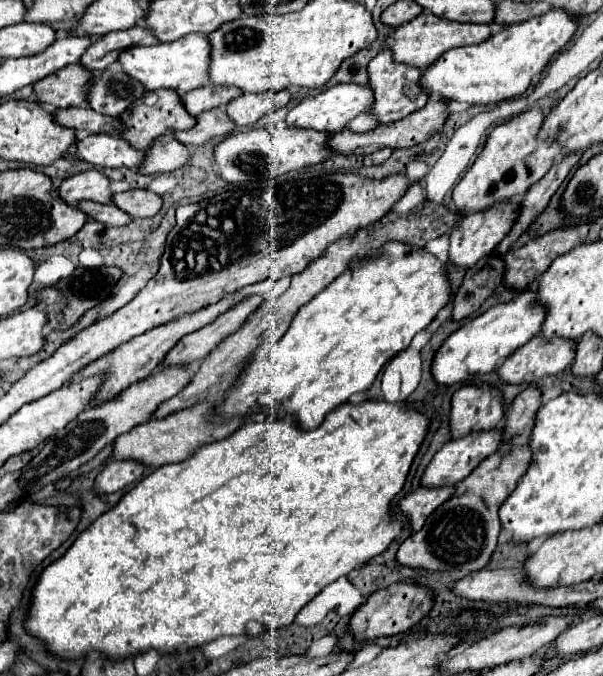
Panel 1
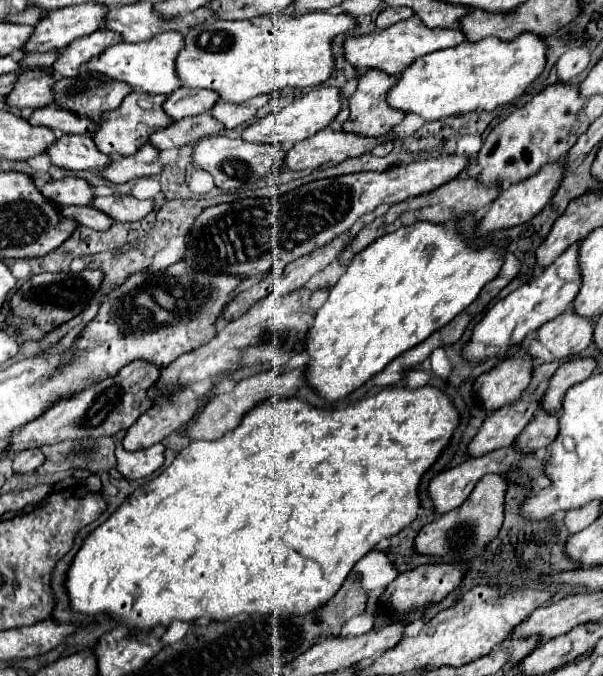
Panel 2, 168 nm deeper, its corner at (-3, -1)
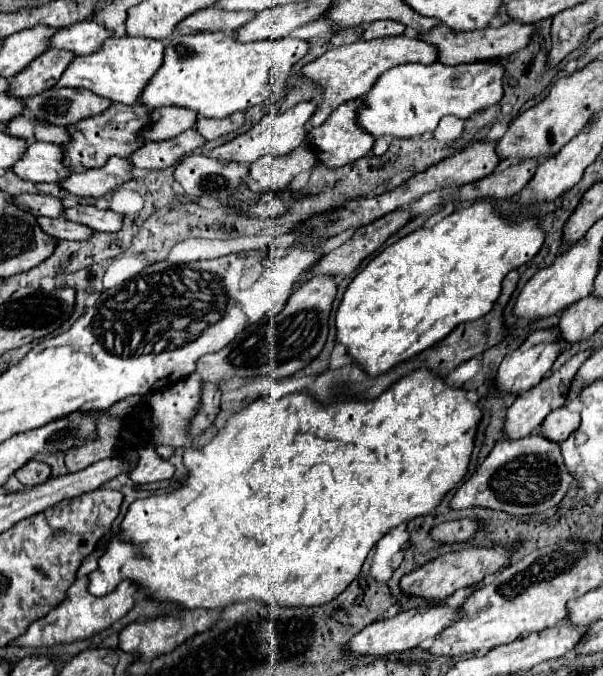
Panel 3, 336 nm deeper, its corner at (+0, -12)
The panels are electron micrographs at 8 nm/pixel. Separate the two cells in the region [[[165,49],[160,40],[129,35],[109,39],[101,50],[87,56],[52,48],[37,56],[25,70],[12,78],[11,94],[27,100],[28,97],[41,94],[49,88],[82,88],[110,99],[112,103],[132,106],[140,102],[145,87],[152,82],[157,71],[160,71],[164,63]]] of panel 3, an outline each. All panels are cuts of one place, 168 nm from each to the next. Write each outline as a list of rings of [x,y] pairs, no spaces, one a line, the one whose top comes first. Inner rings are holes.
[[[123,36],[109,39],[101,50],[87,56],[77,56],[57,80],[54,88],[86,89],[112,103],[126,103],[132,106],[139,103],[145,87],[152,82],[164,63],[165,45],[160,40]]]
[[[49,49],[43,55],[37,56],[25,70],[19,72],[11,80],[11,94],[25,100],[33,95],[41,94],[49,88],[54,88],[57,80],[65,74],[69,64],[78,55],[65,49]]]

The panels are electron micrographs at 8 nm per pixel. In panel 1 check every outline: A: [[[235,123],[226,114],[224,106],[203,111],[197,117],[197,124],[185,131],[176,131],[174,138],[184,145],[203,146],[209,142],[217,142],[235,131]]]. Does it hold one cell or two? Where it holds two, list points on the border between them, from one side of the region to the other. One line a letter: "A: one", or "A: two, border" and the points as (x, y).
A: one

